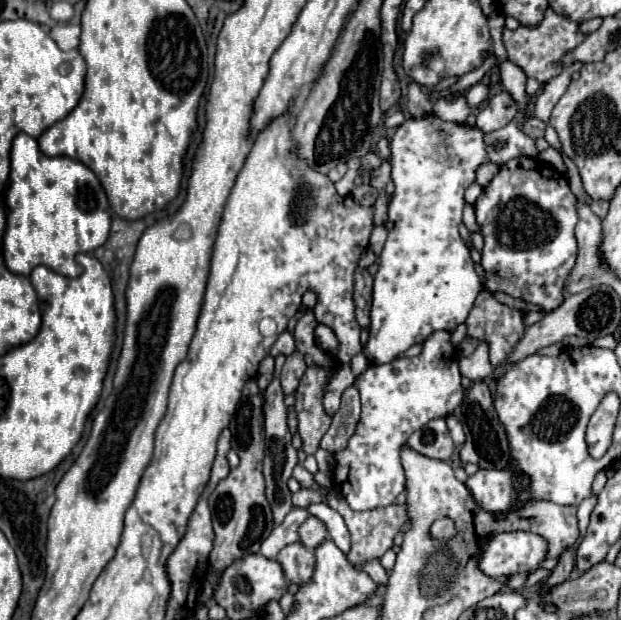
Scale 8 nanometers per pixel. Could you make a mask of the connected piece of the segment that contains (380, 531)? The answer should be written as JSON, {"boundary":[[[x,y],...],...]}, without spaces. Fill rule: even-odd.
{"boundary":[[[334,489],[324,493],[324,501],[322,501],[322,503],[326,503],[328,507],[332,507],[334,511],[338,511],[338,513],[344,517],[344,521],[346,521],[346,525],[348,525],[348,531],[350,531],[350,537],[352,537],[352,547],[350,547],[350,551],[348,551],[346,557],[348,557],[348,561],[350,561],[356,569],[360,569],[360,565],[364,565],[364,563],[368,563],[368,561],[372,561],[372,559],[382,559],[382,555],[384,555],[388,549],[392,549],[394,537],[396,537],[396,533],[400,531],[400,527],[410,521],[406,503],[404,503],[404,505],[392,503],[392,505],[388,505],[388,507],[378,507],[378,509],[370,509],[370,511],[352,511],[352,509],[348,507],[346,499],[344,499],[338,491],[334,491]]]}

